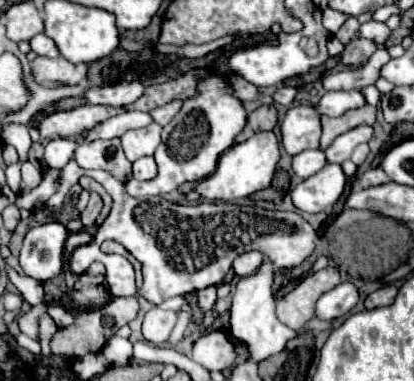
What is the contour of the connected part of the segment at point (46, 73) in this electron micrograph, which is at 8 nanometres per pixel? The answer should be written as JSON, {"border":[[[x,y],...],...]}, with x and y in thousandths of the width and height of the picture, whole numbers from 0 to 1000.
{"border":[[[89,147],[80,157],[80,194],[94,220],[109,226],[133,226],[133,220],[191,220],[196,210],[210,205],[210,173],[176,168],[157,157],[152,147],[143,152],[109,152]]]}

